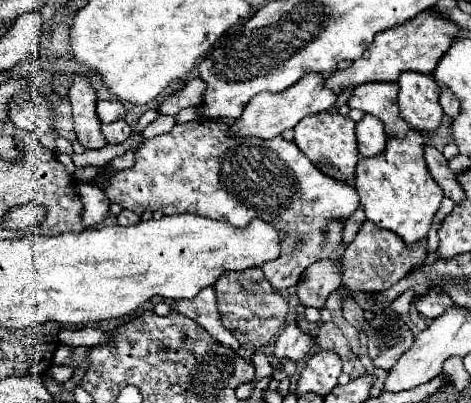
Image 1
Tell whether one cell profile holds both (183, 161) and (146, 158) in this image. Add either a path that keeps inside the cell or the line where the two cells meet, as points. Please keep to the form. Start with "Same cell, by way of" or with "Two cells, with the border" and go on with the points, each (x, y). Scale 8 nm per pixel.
Same cell, by way of (164, 162)

